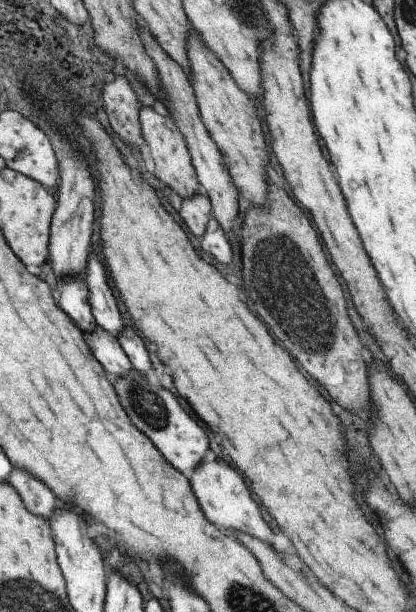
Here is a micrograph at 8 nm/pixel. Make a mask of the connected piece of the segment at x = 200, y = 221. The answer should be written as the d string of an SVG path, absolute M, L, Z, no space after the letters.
M161 185L168 202L177 210L179 216L185 220L187 228L201 236L207 230L209 220L212 219L212 204L205 194L199 192L191 198L181 198L173 189Z

